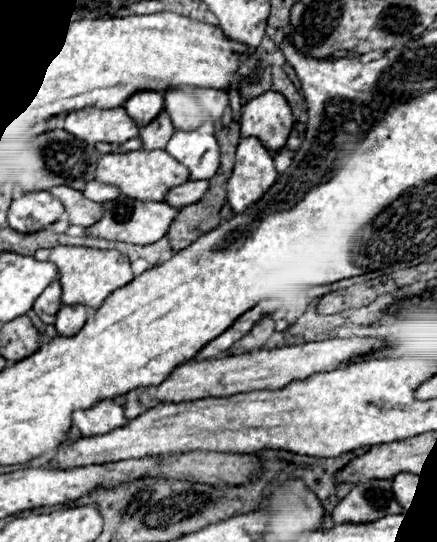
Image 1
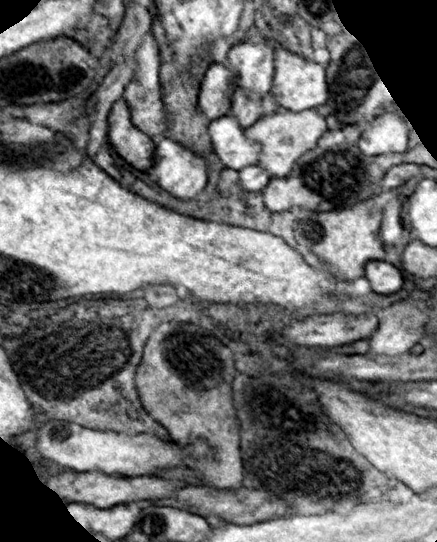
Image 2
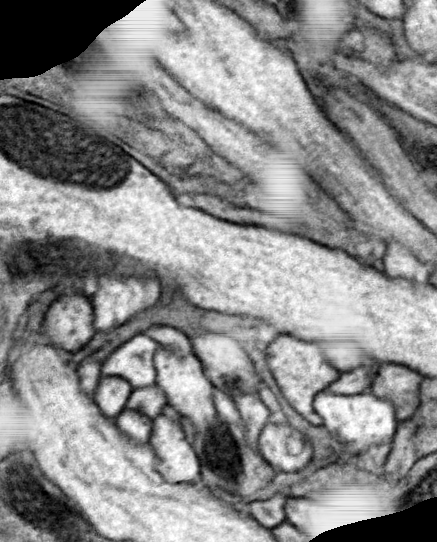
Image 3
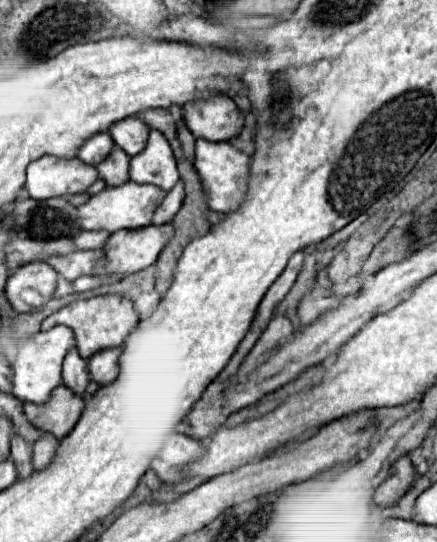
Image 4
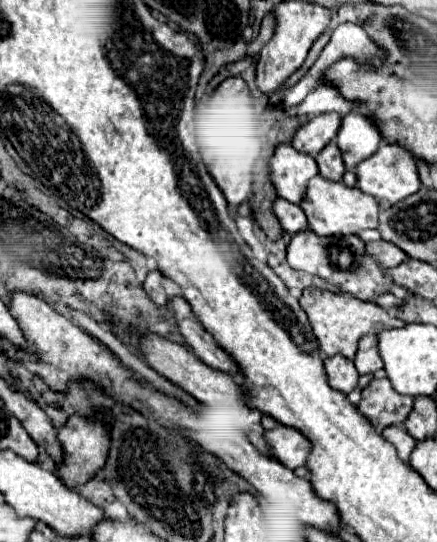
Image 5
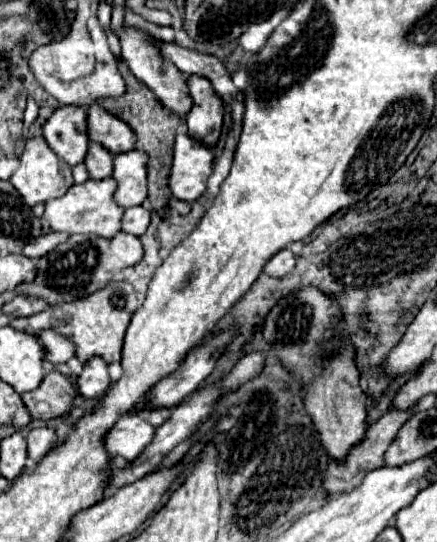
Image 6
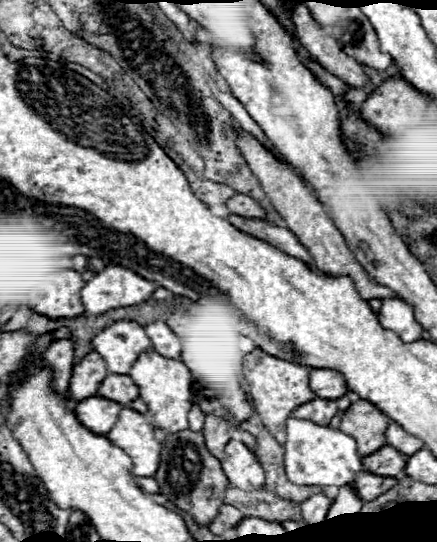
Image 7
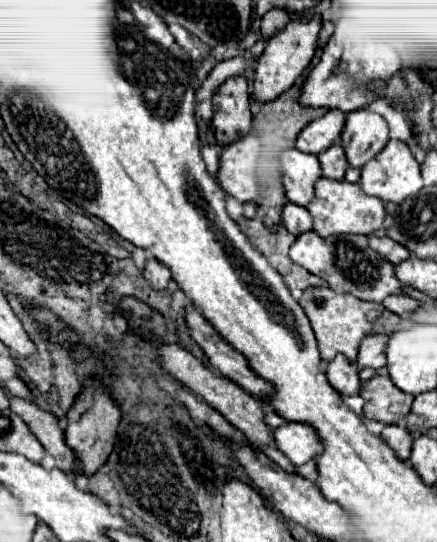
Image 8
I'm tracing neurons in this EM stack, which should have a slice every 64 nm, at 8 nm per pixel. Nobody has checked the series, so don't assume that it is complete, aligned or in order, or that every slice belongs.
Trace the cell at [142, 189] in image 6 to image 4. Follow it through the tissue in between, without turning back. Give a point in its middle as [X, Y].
[156, 165]

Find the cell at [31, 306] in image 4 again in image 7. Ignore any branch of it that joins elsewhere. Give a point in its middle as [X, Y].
[239, 464]

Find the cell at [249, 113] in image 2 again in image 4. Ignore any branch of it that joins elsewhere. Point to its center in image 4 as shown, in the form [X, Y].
[115, 171]

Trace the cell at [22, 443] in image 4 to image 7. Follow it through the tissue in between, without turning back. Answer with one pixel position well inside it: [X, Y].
[389, 462]

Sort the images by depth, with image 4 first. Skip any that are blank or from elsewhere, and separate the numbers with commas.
4, 3, 1, 7, 5, 8, 6, 2

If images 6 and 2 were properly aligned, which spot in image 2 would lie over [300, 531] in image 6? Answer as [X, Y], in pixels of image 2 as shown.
[317, 525]

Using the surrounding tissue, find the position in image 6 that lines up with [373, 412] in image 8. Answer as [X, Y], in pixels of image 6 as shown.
[63, 412]

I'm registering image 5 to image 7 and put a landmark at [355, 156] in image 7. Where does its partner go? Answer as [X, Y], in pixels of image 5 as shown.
[114, 417]

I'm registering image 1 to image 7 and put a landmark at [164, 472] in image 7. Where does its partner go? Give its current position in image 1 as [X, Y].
[60, 135]

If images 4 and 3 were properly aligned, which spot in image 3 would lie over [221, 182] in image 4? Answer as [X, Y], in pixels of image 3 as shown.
[131, 293]

